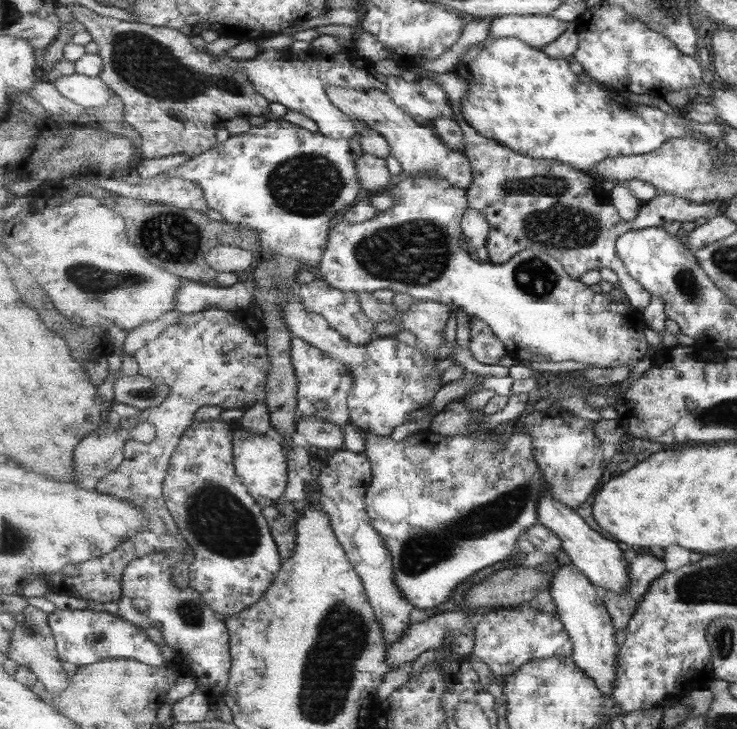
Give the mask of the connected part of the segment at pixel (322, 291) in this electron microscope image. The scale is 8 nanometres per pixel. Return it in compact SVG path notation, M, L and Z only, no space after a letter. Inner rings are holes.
M315 279L310 283L297 287L297 293L301 296L301 302L305 304L307 312L321 314L329 322L331 328L337 330L345 339L353 344L366 345L373 341L376 323L364 313L361 307L361 297L355 291L341 291L333 287L325 279Z

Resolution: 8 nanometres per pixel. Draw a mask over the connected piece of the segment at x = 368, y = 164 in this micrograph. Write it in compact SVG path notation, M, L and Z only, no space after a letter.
M365 153L357 159L361 184L369 194L379 194L393 186L396 178L389 173L384 158Z

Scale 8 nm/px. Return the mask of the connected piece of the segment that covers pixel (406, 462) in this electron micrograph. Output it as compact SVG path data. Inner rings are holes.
M429 429L420 431L416 435L411 435L401 442L393 440L387 436L373 435L373 432L365 431L366 449L365 453L372 461L373 480L368 488L367 503L368 513L371 517L373 526L384 537L386 544L390 548L394 567L396 568L396 581L402 593L413 603L413 606L421 610L431 610L443 602L449 600L449 596L455 592L455 588L467 580L469 576L473 578L475 572L493 566L501 560L507 560L513 552L513 546L517 544L521 534L534 524L540 522L538 517L538 508L540 502L540 494L547 489L551 489L551 484L544 478L544 473L540 469L540 465L536 461L535 445L533 437L522 430L521 432L513 432L510 437L502 436L489 437L489 439L477 439L467 436L453 436L445 438L440 442L440 436L431 432Z

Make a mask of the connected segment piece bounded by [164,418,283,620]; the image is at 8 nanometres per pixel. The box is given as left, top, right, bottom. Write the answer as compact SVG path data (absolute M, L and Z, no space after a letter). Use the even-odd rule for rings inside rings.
M220 418L203 422L196 420L181 438L180 446L172 456L169 478L164 482L166 504L193 553L190 586L198 590L205 602L225 620L259 602L283 566L272 528L261 514L263 504L253 498L241 476L236 473L233 429L234 425Z

